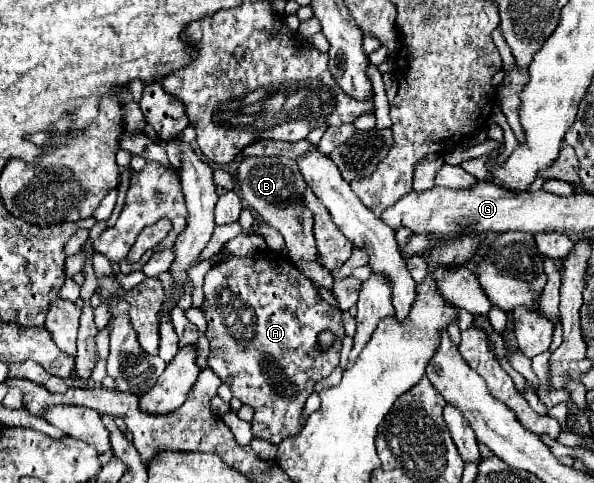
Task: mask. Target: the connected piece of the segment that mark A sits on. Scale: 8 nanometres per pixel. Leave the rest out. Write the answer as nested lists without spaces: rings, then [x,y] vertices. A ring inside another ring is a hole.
[[[256,252],[252,256],[230,256],[224,262],[210,268],[204,278],[204,318],[208,320],[206,338],[210,340],[208,366],[218,378],[230,386],[234,398],[254,408],[252,432],[256,438],[278,445],[282,438],[298,434],[306,398],[314,392],[314,384],[326,378],[340,362],[342,338],[346,336],[342,324],[342,312],[330,306],[320,294],[316,284],[306,278],[296,264],[292,264],[286,252]],[[322,330],[332,330],[336,342],[330,350],[318,352],[316,338]]]

